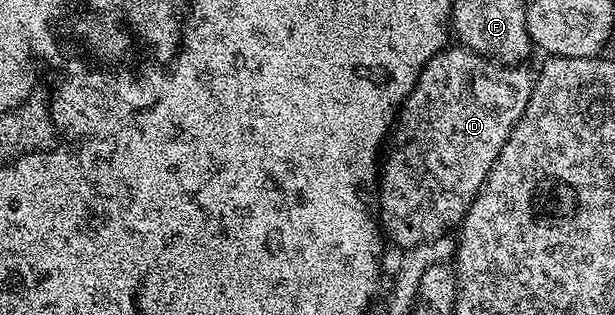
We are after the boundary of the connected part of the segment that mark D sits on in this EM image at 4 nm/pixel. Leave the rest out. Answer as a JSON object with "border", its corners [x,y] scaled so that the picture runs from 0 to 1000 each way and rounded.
{"border":[[[751,143],[728,146],[691,203],[675,279],[662,298],[644,362],[615,559],[613,705],[634,768],[637,759],[649,790],[667,790],[725,749],[732,721],[745,724],[751,711],[766,641],[785,603],[785,578],[821,448],[828,448],[841,384],[847,384],[867,308],[870,254],[872,241],[857,206],[815,200]]]}

